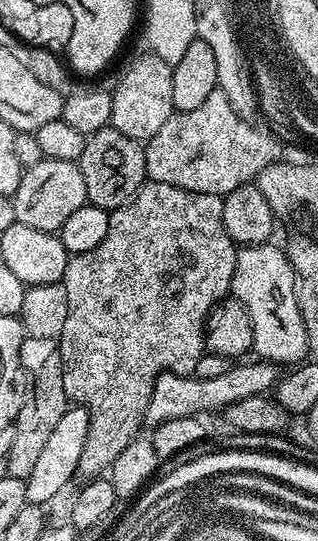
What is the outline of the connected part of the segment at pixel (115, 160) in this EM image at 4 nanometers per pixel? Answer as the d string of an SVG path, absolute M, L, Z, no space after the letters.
M112 126L86 136L84 153L80 153L77 164L80 173L84 173L87 204L105 211L122 207L147 182L145 146L137 139L124 137Z

